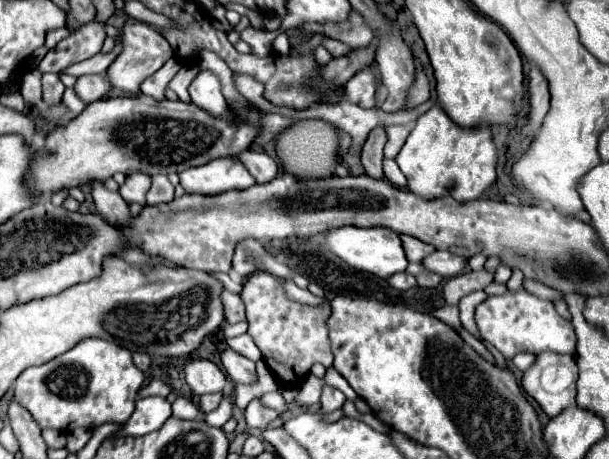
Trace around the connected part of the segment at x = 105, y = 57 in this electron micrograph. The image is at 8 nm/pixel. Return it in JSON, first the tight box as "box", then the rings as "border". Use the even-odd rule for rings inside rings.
{"box":[64,41,122,77],"border":[[[118,41],[116,47],[110,53],[96,53],[94,57],[72,65],[64,73],[70,73],[74,77],[80,77],[80,75],[86,75],[86,73],[104,73],[114,63],[114,57],[118,57],[118,51],[122,51],[122,41]]]}

